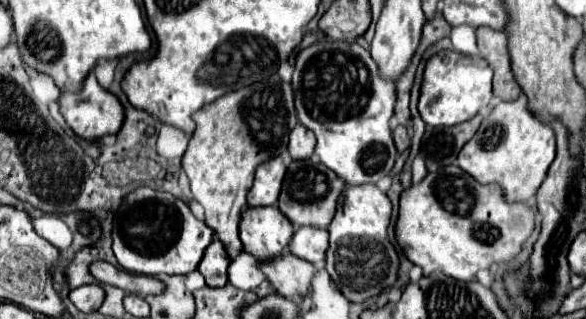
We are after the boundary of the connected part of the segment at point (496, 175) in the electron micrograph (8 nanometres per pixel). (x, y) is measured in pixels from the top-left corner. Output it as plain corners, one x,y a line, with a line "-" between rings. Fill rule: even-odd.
522,93
518,99
502,101
492,109
492,113
482,121
478,133
462,147
458,165
478,183
498,183
508,201
528,201
542,185
554,155
554,129
530,111
526,95

